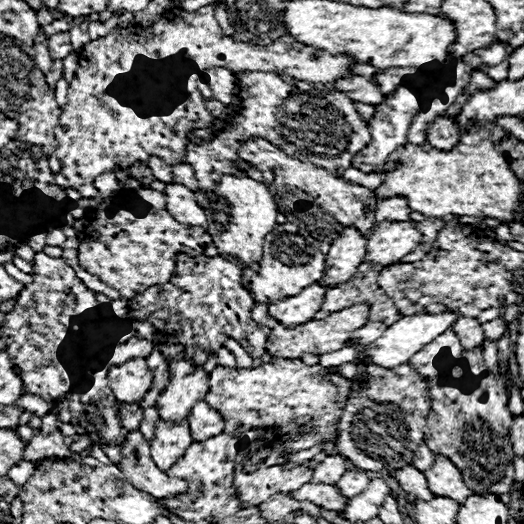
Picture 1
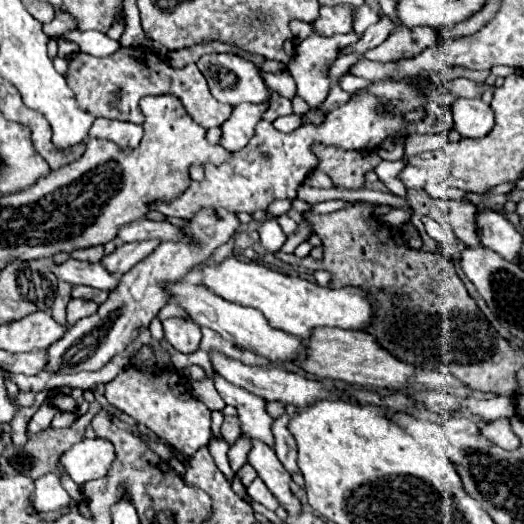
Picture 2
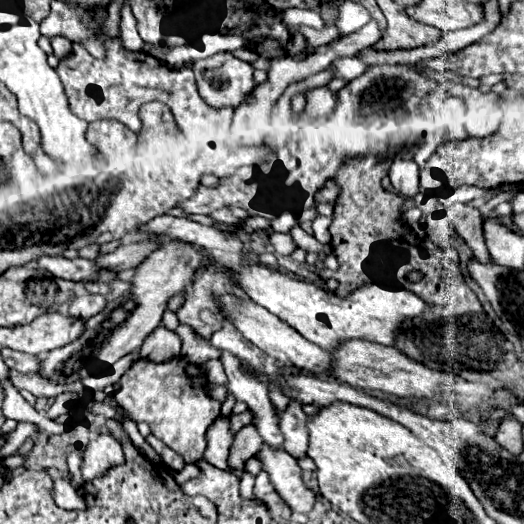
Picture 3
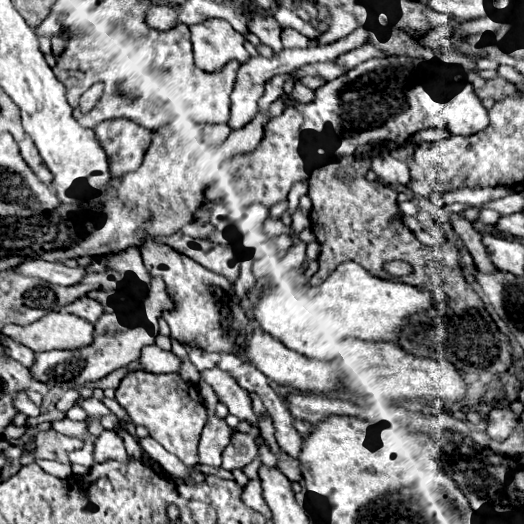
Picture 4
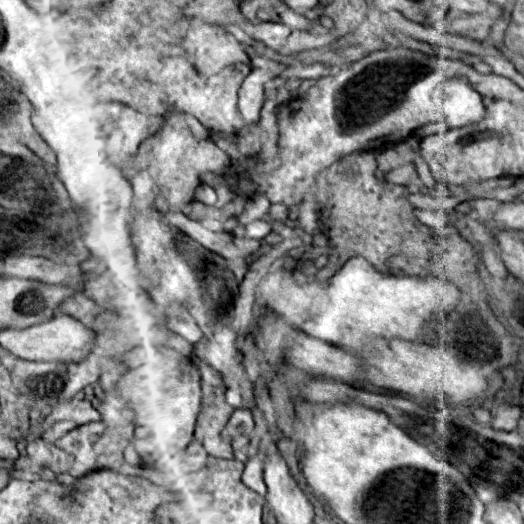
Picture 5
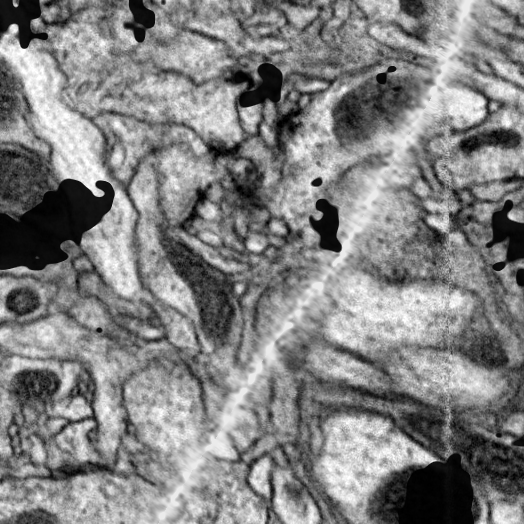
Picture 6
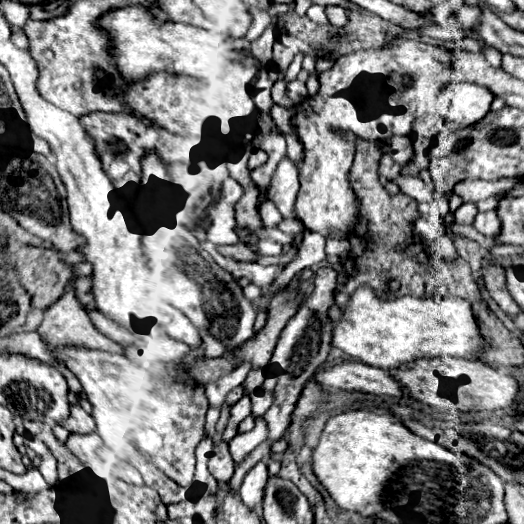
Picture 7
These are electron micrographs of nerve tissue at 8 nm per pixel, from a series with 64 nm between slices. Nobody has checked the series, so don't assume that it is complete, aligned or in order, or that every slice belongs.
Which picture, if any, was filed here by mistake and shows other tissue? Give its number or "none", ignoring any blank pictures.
1

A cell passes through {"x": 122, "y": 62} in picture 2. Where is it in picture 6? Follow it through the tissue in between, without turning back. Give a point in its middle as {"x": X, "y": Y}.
{"x": 96, "y": 47}

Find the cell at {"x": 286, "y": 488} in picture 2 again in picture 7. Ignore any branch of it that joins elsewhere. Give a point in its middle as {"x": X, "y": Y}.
{"x": 291, "y": 521}

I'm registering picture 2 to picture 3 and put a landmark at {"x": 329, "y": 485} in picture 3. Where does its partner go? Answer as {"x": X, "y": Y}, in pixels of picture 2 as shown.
{"x": 317, "y": 494}

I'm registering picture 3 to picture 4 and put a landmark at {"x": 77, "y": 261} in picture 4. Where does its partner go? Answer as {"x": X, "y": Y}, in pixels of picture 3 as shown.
{"x": 80, "y": 250}

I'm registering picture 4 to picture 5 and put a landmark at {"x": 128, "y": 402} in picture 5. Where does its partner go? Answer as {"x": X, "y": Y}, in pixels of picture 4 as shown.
{"x": 133, "y": 401}

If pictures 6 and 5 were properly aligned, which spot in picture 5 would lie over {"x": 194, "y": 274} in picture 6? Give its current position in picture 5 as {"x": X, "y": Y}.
{"x": 194, "y": 259}

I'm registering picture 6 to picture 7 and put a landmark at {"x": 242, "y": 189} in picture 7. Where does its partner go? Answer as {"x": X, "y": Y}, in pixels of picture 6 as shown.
{"x": 227, "y": 191}

